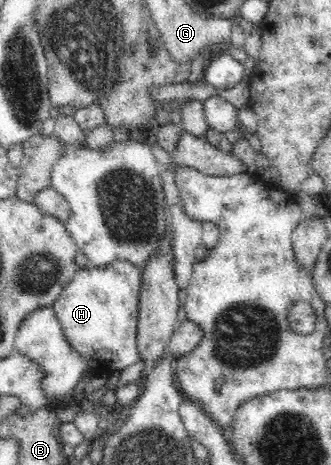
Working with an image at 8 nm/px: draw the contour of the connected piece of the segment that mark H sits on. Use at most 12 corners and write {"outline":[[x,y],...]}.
{"outline":[[77,268],[51,304],[89,375],[139,360],[141,269]]}

